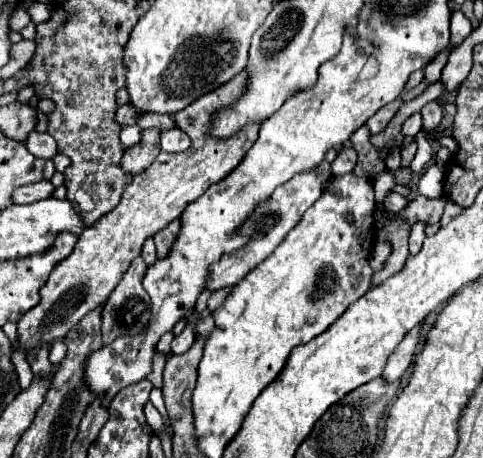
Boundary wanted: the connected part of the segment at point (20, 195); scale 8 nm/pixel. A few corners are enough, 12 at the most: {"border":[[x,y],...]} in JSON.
{"border":[[36,182],[16,190],[16,204],[50,198],[52,182]]}

